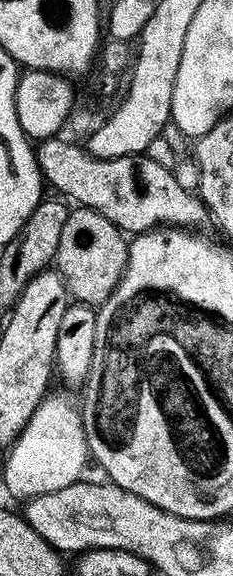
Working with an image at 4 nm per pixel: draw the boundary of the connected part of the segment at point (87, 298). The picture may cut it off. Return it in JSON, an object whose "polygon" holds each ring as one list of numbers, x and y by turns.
{"polygon":[[74,207,60,232,56,272,62,276,66,290,75,302,100,307,112,295,126,269,128,241,104,215,94,209]]}

